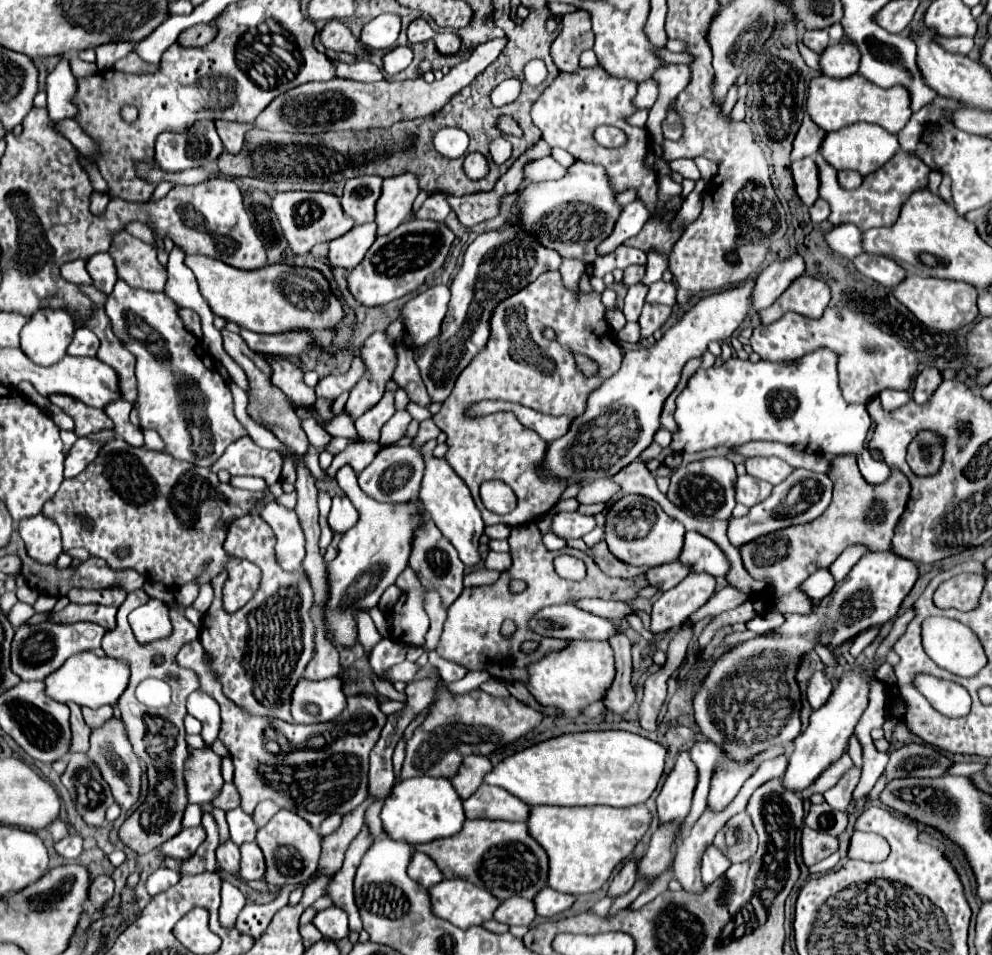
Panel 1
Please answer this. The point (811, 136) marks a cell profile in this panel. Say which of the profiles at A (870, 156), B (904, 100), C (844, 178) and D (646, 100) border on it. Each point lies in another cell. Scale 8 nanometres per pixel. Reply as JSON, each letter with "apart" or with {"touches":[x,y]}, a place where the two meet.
{"A":{"touches":[822,141]},"B":{"touches":[816,123]},"C":"apart","D":"apart"}

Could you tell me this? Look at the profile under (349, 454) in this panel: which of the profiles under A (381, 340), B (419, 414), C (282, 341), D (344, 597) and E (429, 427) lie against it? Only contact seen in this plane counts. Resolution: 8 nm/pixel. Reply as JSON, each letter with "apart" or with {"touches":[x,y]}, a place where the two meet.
{"A":"apart","B":"apart","C":"apart","D":{"touches":[350,467]},"E":"apart"}

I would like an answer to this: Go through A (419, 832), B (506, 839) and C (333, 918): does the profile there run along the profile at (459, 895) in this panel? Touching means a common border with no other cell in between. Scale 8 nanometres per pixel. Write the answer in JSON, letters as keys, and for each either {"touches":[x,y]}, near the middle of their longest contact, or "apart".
{"A":"apart","B":{"touches":[475,885]},"C":"apart"}

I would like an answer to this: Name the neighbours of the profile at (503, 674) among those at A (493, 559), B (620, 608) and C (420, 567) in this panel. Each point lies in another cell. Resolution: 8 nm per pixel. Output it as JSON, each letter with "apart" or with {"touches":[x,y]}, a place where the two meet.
{"A":{"touches":[510,564]},"B":{"touches":[599,598]},"C":{"touches":[457,597]}}

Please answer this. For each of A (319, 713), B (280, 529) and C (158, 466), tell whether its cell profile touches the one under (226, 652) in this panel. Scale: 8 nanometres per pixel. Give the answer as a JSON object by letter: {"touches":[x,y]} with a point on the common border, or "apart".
{"A":{"touches":[291,701]},"B":{"touches":[275,543]},"C":{"touches":[227,571]}}

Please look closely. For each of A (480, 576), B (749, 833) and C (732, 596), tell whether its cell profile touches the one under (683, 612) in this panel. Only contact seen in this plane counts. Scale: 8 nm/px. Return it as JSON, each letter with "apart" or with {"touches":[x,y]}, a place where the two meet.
{"A":"apart","B":"apart","C":{"touches":[697,609]}}

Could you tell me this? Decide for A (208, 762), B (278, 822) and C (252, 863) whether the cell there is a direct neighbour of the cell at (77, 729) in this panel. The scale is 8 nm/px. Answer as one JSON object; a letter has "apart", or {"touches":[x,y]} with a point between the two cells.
{"A":"apart","B":"apart","C":"apart"}

